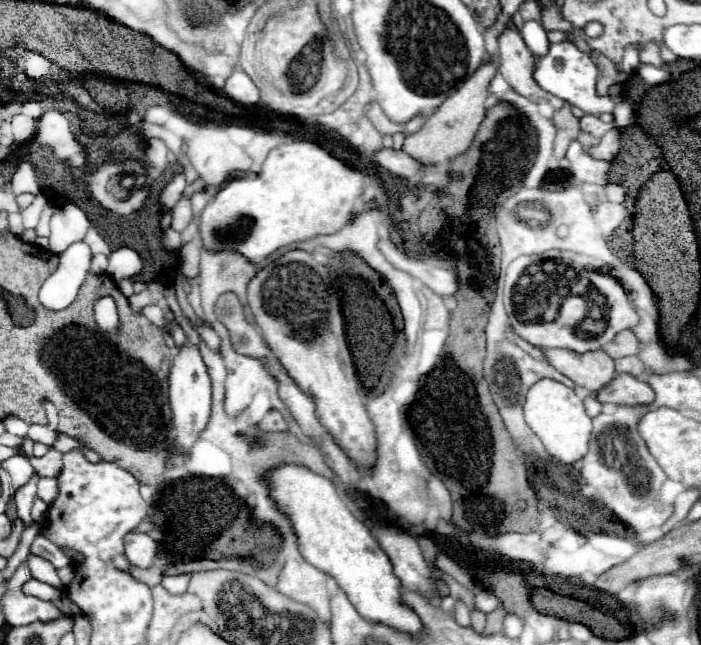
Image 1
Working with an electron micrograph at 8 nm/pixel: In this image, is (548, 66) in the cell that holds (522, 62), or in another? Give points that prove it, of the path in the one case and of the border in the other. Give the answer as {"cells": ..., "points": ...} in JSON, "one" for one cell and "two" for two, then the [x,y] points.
{"cells":"two","points":[[537,57],[533,69],[536,82],[546,92],[561,98],[565,103]]}

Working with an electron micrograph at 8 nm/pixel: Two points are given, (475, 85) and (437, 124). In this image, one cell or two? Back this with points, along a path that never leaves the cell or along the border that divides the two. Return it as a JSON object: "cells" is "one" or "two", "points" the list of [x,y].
{"cells":"one","points":[[458,108]]}

